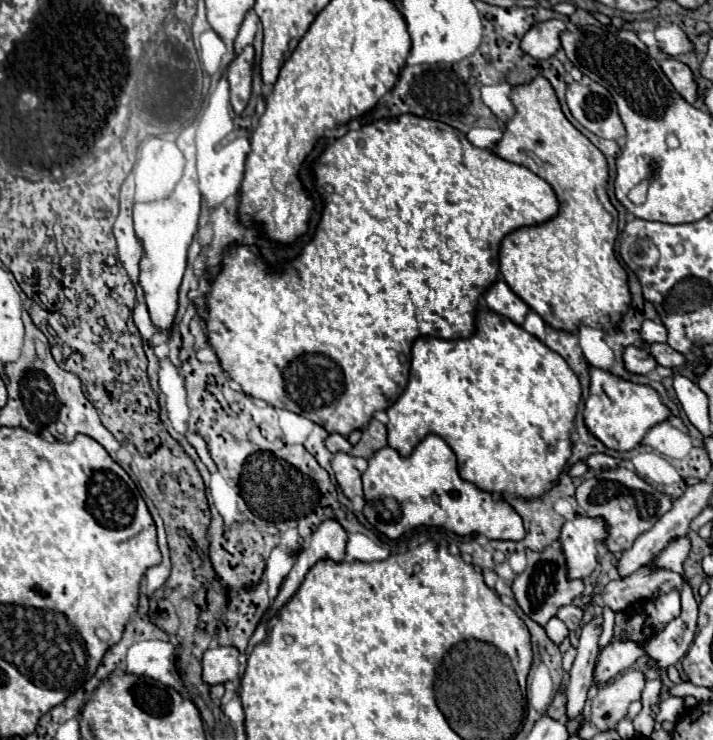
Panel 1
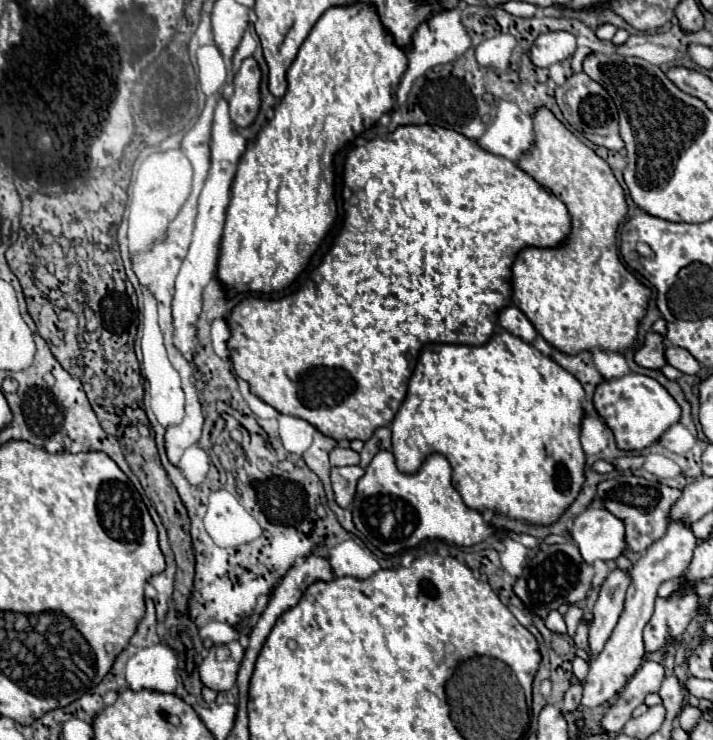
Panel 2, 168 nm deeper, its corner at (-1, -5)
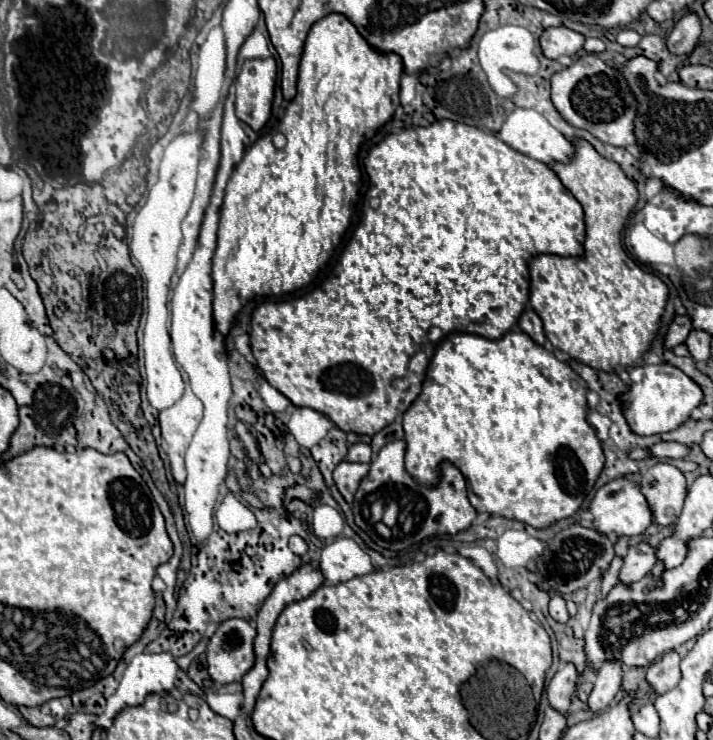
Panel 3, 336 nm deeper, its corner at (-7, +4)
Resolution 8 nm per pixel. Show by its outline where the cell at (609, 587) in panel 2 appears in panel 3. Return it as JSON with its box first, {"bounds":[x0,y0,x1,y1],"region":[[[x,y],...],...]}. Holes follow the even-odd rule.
{"bounds":[619,541,657,581],"region":[[[641,541],[637,545],[629,547],[629,553],[625,555],[619,579],[621,581],[639,581],[639,577],[643,577],[645,573],[649,573],[649,569],[657,563],[657,547],[649,545],[647,541]]]}

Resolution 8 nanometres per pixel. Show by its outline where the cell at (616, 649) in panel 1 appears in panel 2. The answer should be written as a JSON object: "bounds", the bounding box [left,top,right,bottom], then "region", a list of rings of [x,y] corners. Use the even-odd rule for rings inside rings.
{"bounds":[581,522,697,708],"region":[[[671,522],[665,536],[659,538],[653,546],[649,546],[643,552],[643,556],[639,558],[639,562],[631,568],[631,572],[629,572],[631,584],[629,584],[627,594],[625,594],[625,608],[619,616],[619,622],[617,622],[613,634],[609,636],[609,640],[605,642],[601,654],[593,662],[589,662],[589,674],[587,674],[587,680],[583,684],[583,700],[581,700],[583,706],[597,708],[597,706],[605,704],[637,672],[637,668],[641,666],[643,656],[645,656],[641,632],[653,614],[657,588],[661,582],[677,578],[689,568],[695,546],[697,546],[697,538],[693,536],[691,528],[677,524],[677,522]]]}

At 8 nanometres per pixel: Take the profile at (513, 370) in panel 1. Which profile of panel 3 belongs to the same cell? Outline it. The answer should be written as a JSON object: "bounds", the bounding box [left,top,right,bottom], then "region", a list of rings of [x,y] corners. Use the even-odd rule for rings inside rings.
{"bounds":[403,331,605,529],"region":[[[509,331],[501,339],[495,339],[495,341],[479,337],[479,335],[453,333],[451,337],[445,337],[439,343],[439,347],[437,347],[437,351],[435,351],[435,355],[429,363],[427,377],[423,381],[423,391],[413,401],[409,411],[403,415],[403,429],[405,429],[405,441],[407,441],[407,453],[405,453],[407,473],[415,481],[419,481],[423,487],[433,487],[441,477],[441,473],[439,473],[441,463],[447,461],[463,473],[463,477],[471,485],[473,493],[483,499],[483,505],[487,507],[489,515],[501,515],[501,517],[507,517],[507,519],[517,519],[517,521],[523,521],[527,525],[535,527],[535,529],[547,529],[555,521],[571,517],[581,507],[583,499],[595,487],[595,481],[597,481],[597,477],[599,477],[599,473],[605,465],[605,455],[601,457],[601,441],[597,439],[595,429],[587,421],[589,407],[587,407],[585,393],[587,393],[587,383],[567,363],[559,361],[545,347],[535,345],[531,341],[531,337],[527,337],[521,331]]]}

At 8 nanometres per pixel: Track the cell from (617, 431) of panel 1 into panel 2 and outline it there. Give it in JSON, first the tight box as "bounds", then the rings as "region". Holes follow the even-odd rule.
{"bounds":[593,374,681,450],"region":[[[627,374],[613,380],[603,380],[593,396],[597,414],[611,428],[619,450],[643,450],[659,440],[659,436],[679,420],[681,408],[669,392],[649,376]]]}

